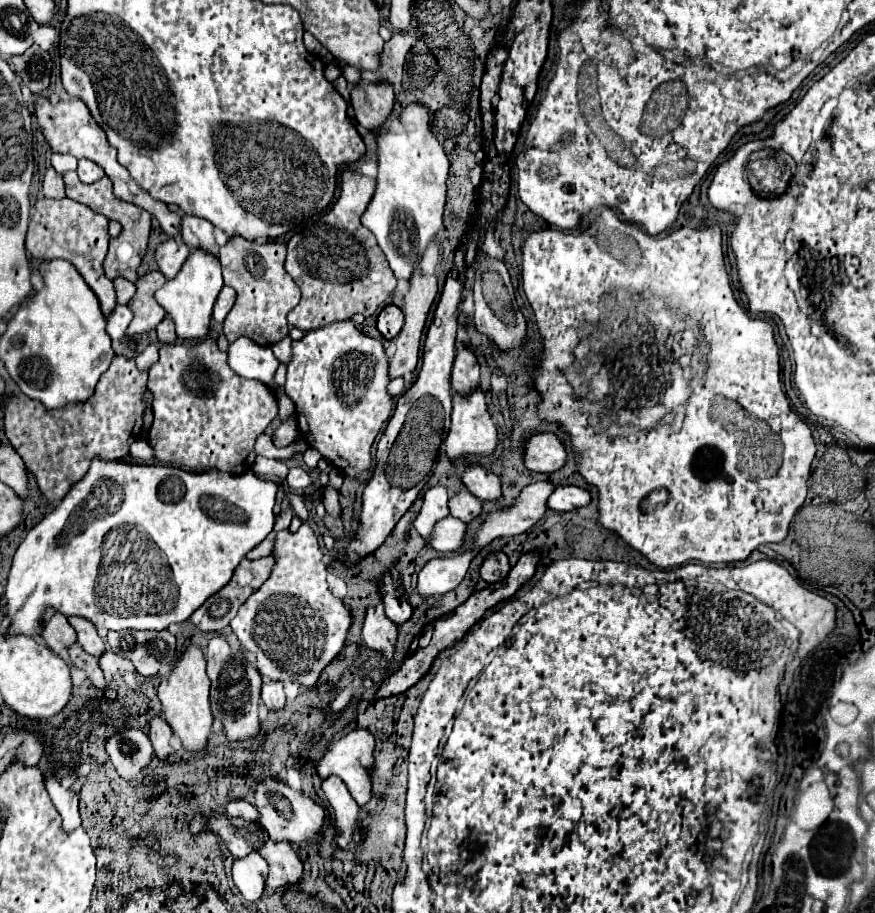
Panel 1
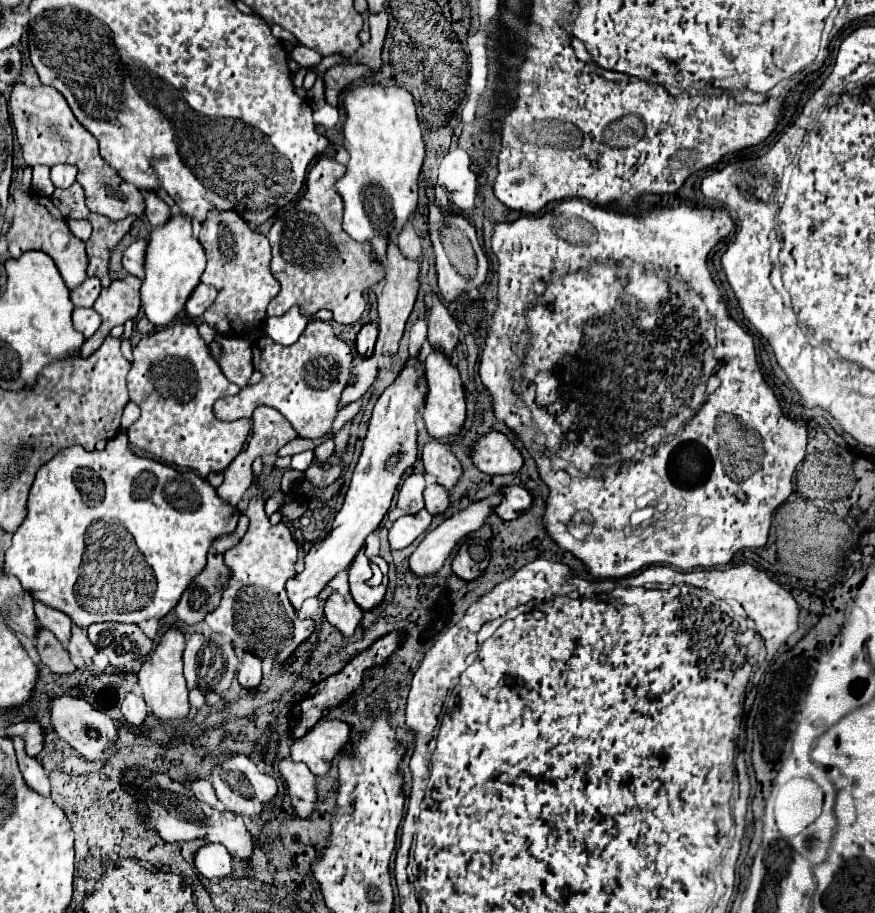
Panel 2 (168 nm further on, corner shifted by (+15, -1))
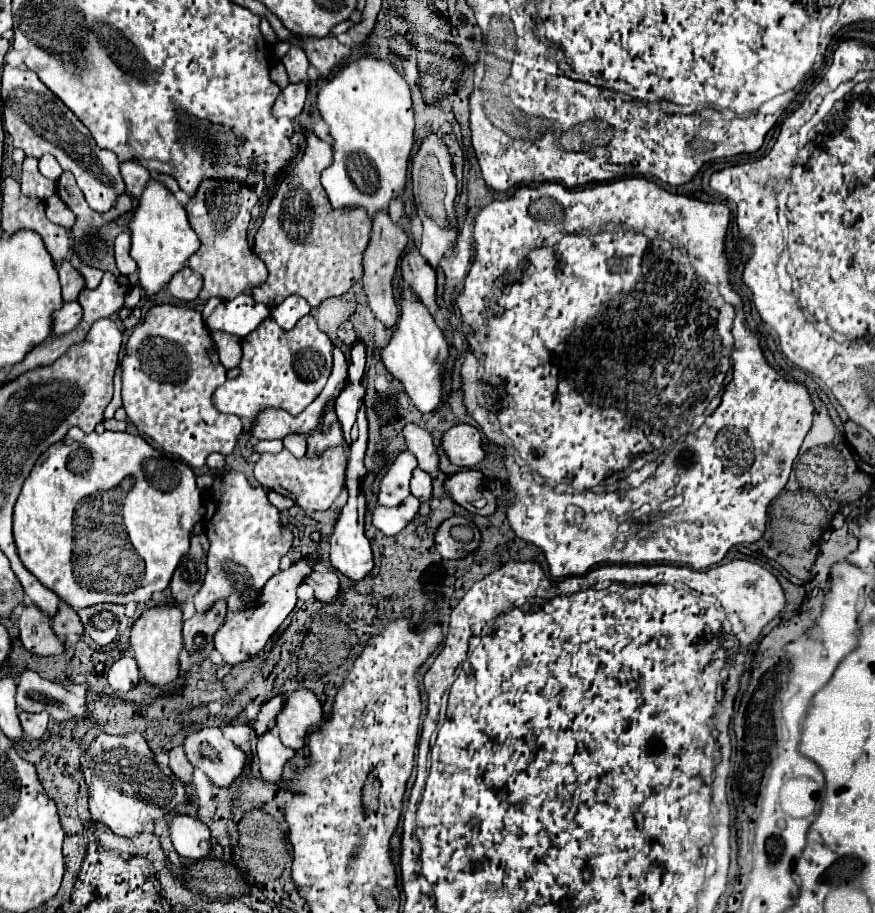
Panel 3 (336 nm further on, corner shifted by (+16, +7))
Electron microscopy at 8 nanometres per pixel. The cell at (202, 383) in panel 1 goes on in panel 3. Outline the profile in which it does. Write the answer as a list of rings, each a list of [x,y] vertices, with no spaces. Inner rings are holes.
[[[168,303],[154,305],[144,315],[144,319],[134,327],[134,333],[126,343],[120,365],[122,365],[122,405],[128,413],[128,419],[136,425],[142,437],[150,439],[160,451],[180,457],[192,469],[204,467],[206,457],[210,453],[222,455],[232,453],[242,433],[242,421],[236,415],[220,413],[212,403],[216,387],[220,387],[226,381],[226,369],[218,361],[212,335],[206,329],[200,311]]]

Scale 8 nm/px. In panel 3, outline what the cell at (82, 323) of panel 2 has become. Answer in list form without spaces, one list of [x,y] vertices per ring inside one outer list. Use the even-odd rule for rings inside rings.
[[[70,301],[70,303],[66,303],[62,307],[62,311],[56,311],[56,315],[52,315],[52,319],[54,319],[52,333],[56,333],[56,335],[68,333],[68,331],[72,331],[80,323],[82,307],[76,301]]]

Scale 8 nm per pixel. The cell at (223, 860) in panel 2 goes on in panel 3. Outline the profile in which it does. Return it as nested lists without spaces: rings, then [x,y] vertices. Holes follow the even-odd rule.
[[[172,815],[168,819],[170,839],[178,855],[190,859],[202,859],[210,853],[210,831],[208,827],[190,815]]]

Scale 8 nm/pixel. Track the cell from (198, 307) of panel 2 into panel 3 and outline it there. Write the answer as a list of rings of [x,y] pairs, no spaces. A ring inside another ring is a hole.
[[[184,267],[184,271],[178,271],[178,275],[168,281],[168,291],[172,293],[172,297],[180,301],[194,301],[198,297],[200,287],[200,275],[196,275],[190,267]]]

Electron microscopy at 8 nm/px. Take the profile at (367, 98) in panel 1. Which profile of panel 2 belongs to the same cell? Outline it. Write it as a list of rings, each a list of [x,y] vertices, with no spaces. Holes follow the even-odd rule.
[[[335,65],[325,71],[325,99],[329,105],[339,105],[341,91],[361,77],[371,77],[367,65]]]

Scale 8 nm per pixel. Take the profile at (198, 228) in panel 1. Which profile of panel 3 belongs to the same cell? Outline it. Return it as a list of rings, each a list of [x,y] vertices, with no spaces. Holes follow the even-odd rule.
[[[130,159],[130,161],[120,161],[120,175],[126,183],[126,191],[132,195],[132,197],[140,197],[146,181],[150,179],[150,173],[136,161],[136,159]]]

